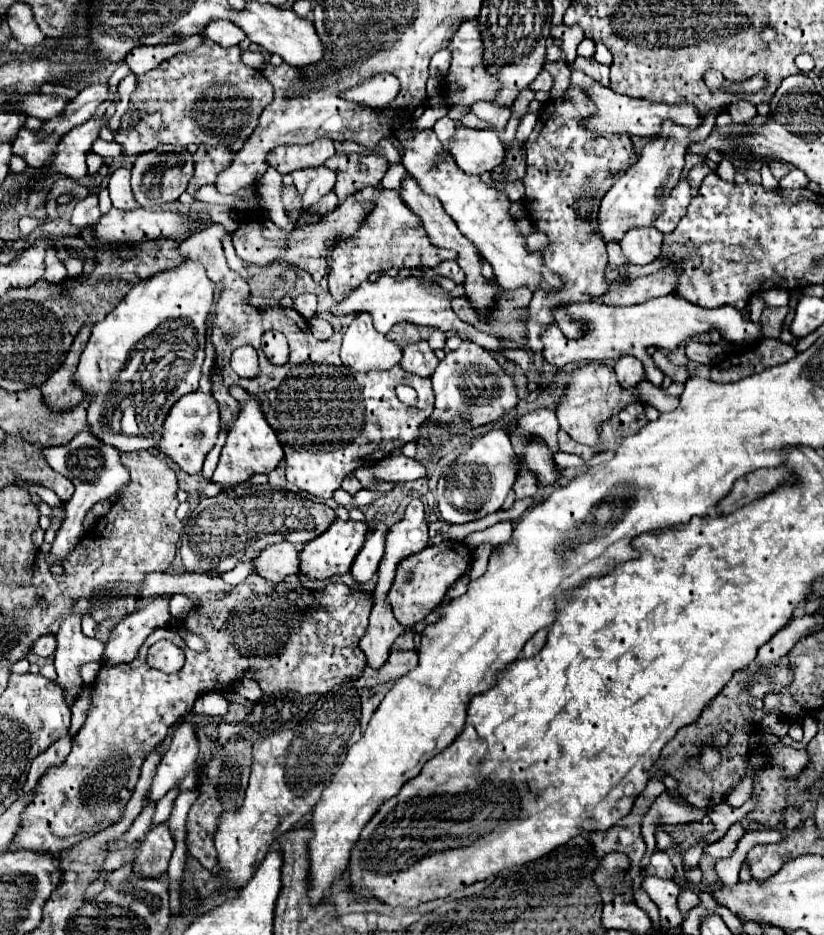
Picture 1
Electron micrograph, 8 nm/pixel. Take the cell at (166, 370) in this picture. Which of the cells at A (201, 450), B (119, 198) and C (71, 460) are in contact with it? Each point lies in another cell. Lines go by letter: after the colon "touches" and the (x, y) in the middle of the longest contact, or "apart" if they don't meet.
A: touches (169, 411)
B: apart
C: touches (103, 442)

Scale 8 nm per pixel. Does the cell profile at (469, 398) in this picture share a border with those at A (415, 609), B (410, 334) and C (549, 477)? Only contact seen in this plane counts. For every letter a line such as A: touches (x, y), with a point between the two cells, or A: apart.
A: apart
B: apart
C: apart

